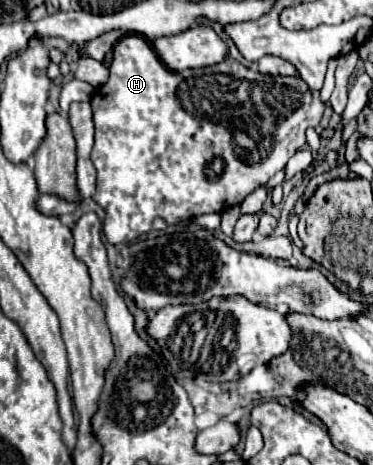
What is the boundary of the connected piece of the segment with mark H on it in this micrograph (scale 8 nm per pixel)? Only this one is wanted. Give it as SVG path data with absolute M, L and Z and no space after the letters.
M126 35L114 45L114 57L110 63L110 79L102 87L98 87L92 95L92 113L94 113L96 135L94 135L91 160L98 171L98 189L96 189L94 201L106 211L102 229L104 229L108 243L118 245L118 243L134 243L140 237L144 237L152 229L154 217L162 217L168 223L178 223L182 219L192 219L192 217L198 217L204 213L220 213L222 207L240 205L256 187L266 185L274 173L284 169L288 159L296 151L300 151L300 147L306 145L304 133L308 127L316 127L320 123L320 119L324 115L324 103L320 101L318 93L312 93L308 89L308 85L304 85L304 81L300 81L300 77L296 77L296 75L294 77L262 75L258 71L244 67L230 55L220 63L220 67L210 65L204 69L186 69L182 73L172 73L166 65L162 65L162 61L156 57L154 49L150 47L148 41L144 41L144 37Z

